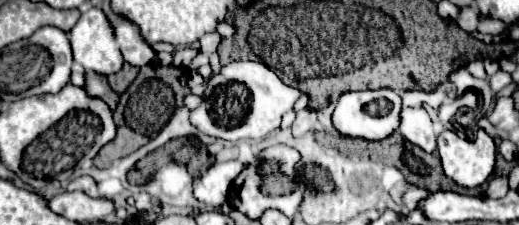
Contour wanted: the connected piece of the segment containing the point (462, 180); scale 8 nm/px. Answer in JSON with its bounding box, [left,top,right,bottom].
[438,129,496,187]

